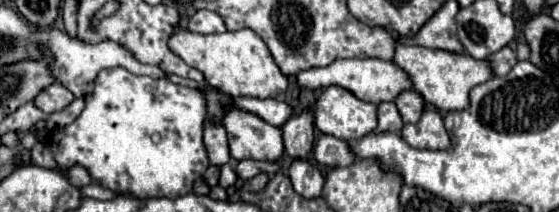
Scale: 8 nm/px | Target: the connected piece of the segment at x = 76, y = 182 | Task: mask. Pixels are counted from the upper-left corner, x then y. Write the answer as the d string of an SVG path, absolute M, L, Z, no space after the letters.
M73 166L67 170L67 178L73 186L85 186L85 184L91 184L91 176L87 174L85 168L81 166Z

